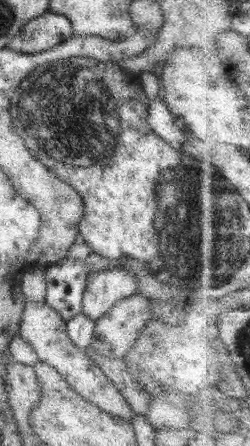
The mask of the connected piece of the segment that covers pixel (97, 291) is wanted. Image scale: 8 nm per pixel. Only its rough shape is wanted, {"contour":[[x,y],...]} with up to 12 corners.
{"contour":[[125,270],[89,274],[81,312],[97,322],[115,303],[136,294]]}

